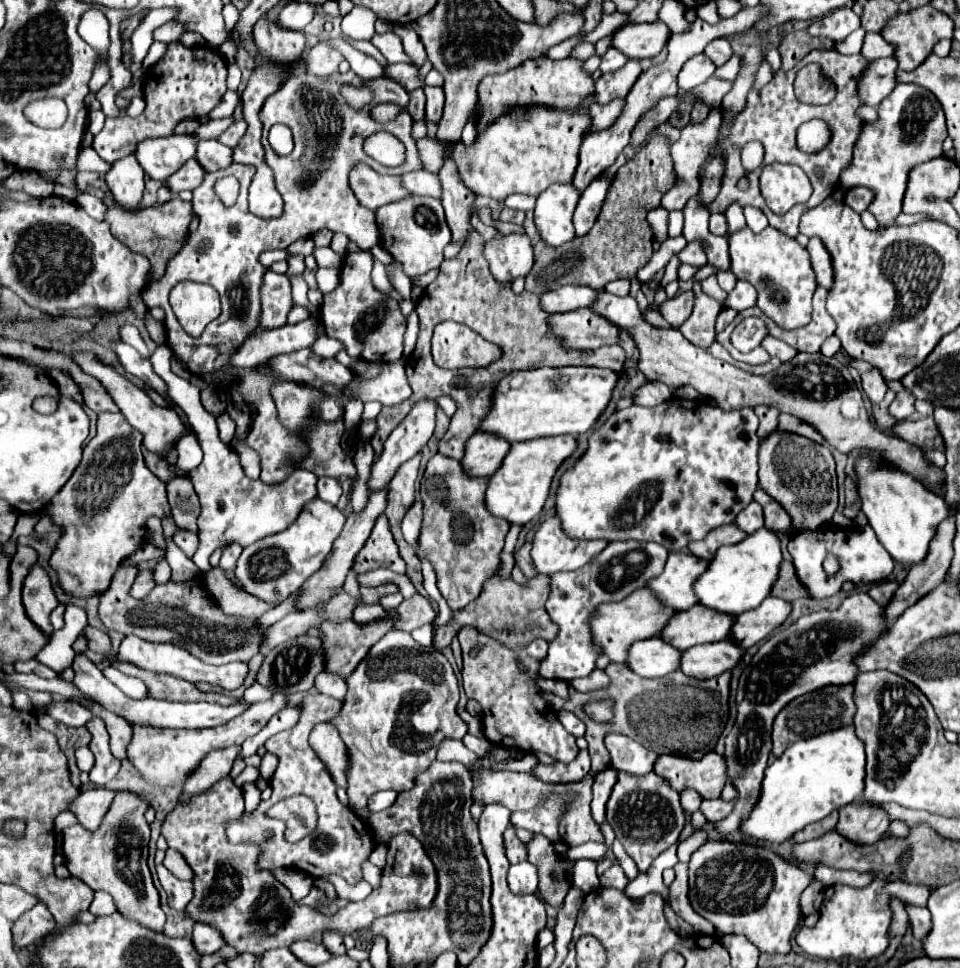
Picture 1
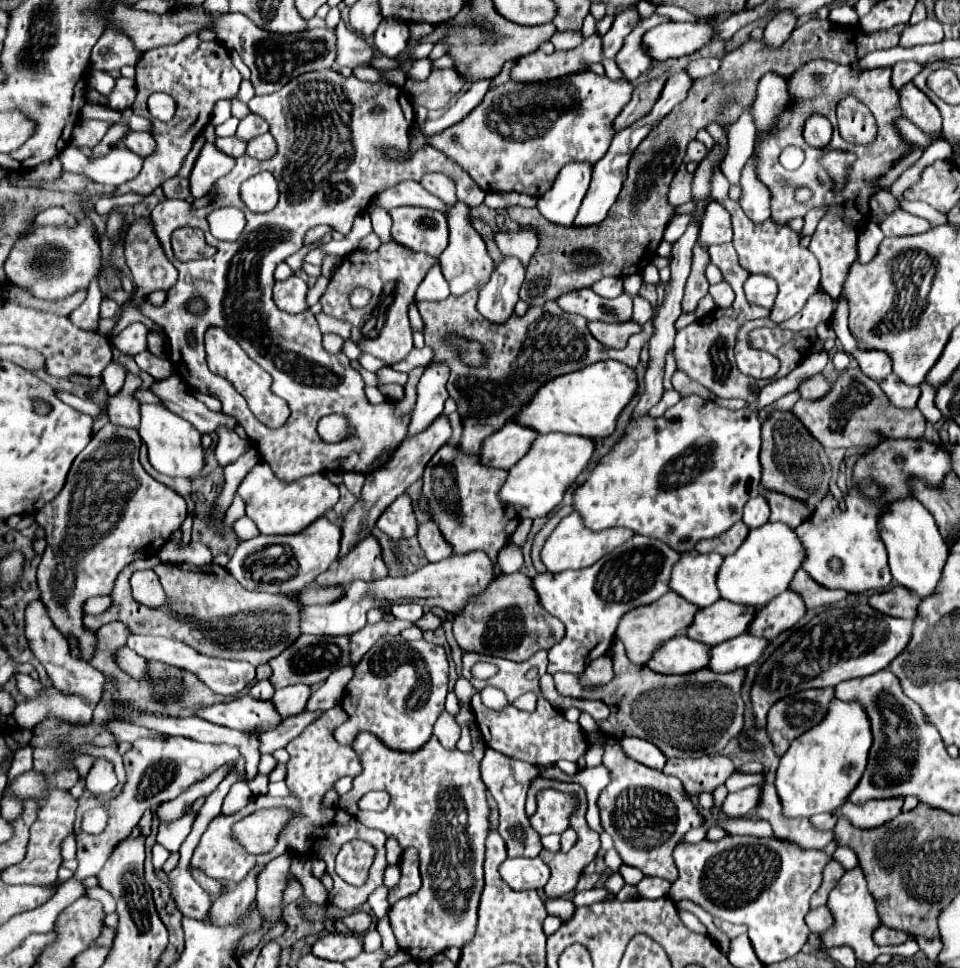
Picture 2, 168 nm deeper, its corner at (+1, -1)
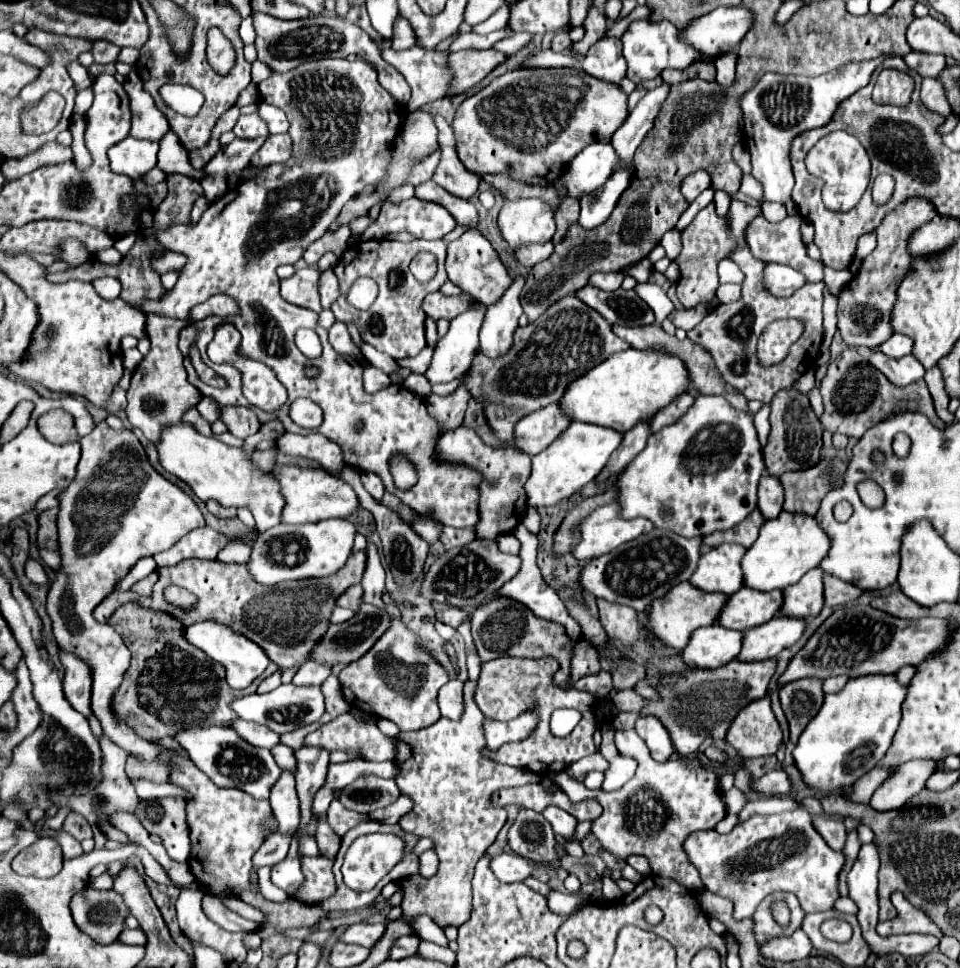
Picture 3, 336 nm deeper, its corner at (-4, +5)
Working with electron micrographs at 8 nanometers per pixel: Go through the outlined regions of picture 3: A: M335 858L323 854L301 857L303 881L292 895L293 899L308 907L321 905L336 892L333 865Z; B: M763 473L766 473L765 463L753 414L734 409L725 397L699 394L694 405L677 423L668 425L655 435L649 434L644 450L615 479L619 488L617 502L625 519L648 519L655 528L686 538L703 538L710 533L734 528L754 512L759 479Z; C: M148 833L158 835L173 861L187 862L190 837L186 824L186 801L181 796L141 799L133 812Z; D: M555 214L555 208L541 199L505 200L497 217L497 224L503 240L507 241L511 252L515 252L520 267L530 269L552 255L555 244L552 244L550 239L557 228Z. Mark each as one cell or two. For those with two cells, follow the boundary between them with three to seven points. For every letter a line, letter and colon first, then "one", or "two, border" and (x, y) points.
A: one
B: one
C: one
D: two, border (549, 242), (528, 243), (521, 246), (516, 252)

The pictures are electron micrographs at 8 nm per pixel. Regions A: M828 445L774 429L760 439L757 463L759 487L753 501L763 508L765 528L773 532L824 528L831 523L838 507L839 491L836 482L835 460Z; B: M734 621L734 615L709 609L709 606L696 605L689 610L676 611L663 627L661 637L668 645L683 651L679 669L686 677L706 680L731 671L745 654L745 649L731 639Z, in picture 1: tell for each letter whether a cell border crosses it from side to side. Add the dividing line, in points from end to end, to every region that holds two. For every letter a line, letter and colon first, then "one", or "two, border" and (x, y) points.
A: two, border (759, 487), (768, 493), (790, 516), (792, 529)
B: two, border (730, 639), (726, 638), (692, 645), (683, 651)

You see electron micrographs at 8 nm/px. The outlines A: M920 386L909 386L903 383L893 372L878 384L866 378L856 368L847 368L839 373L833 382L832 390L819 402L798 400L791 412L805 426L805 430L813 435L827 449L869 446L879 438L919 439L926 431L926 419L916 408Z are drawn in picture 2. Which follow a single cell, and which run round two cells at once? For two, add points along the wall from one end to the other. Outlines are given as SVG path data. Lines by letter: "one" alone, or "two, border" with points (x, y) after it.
A: two, border (880, 384), (884, 395), (895, 406), (902, 409), (915, 408)

